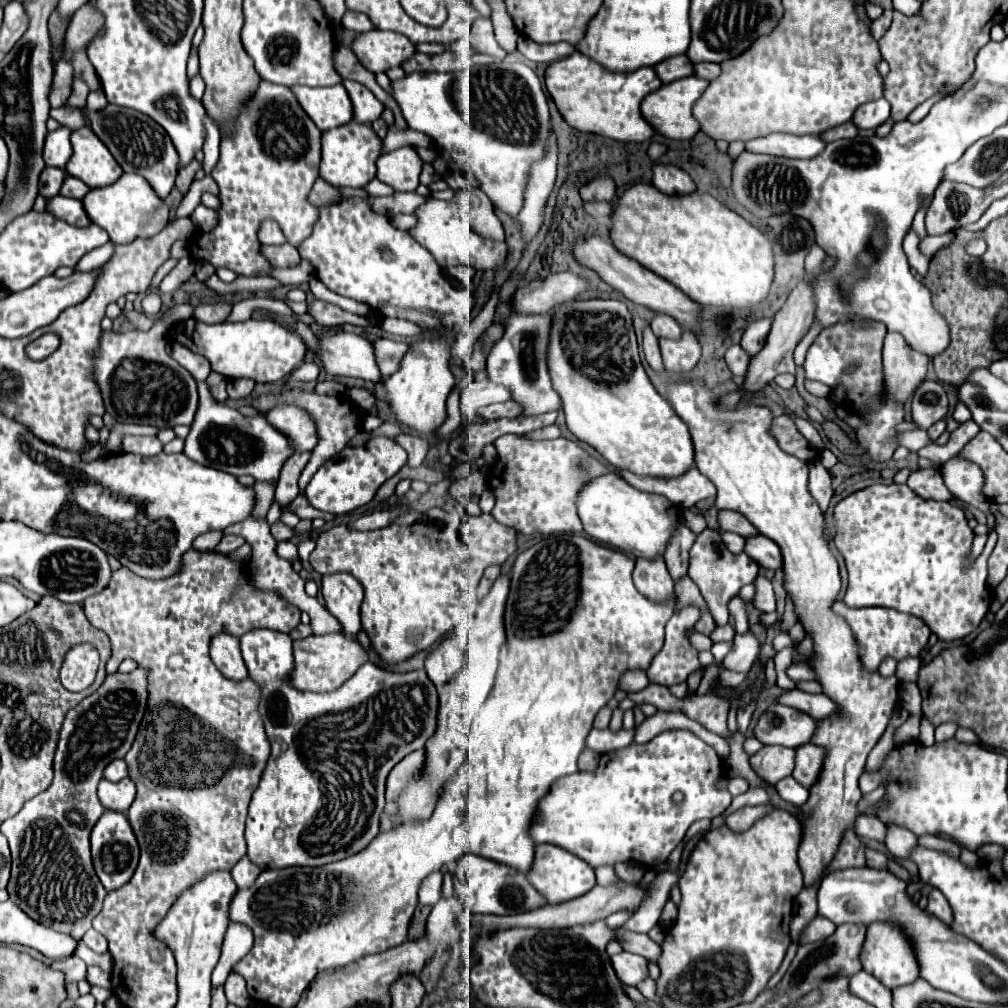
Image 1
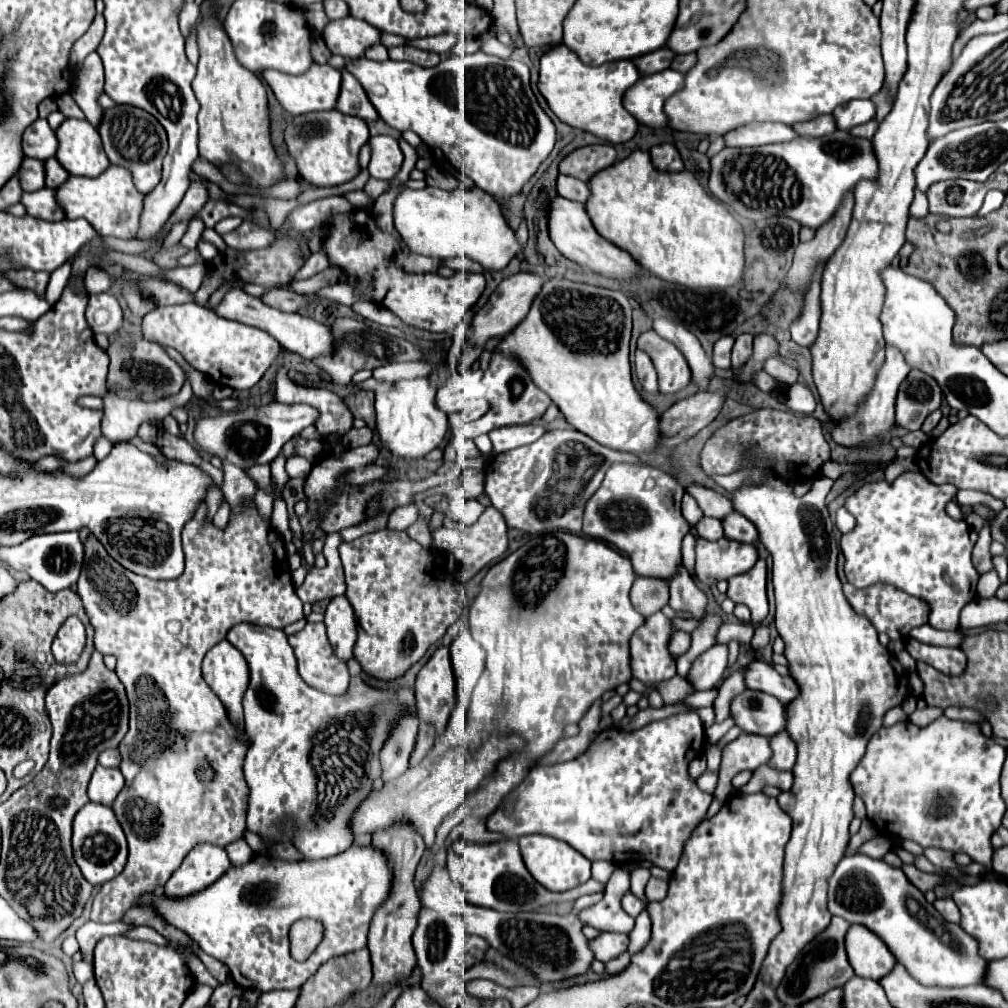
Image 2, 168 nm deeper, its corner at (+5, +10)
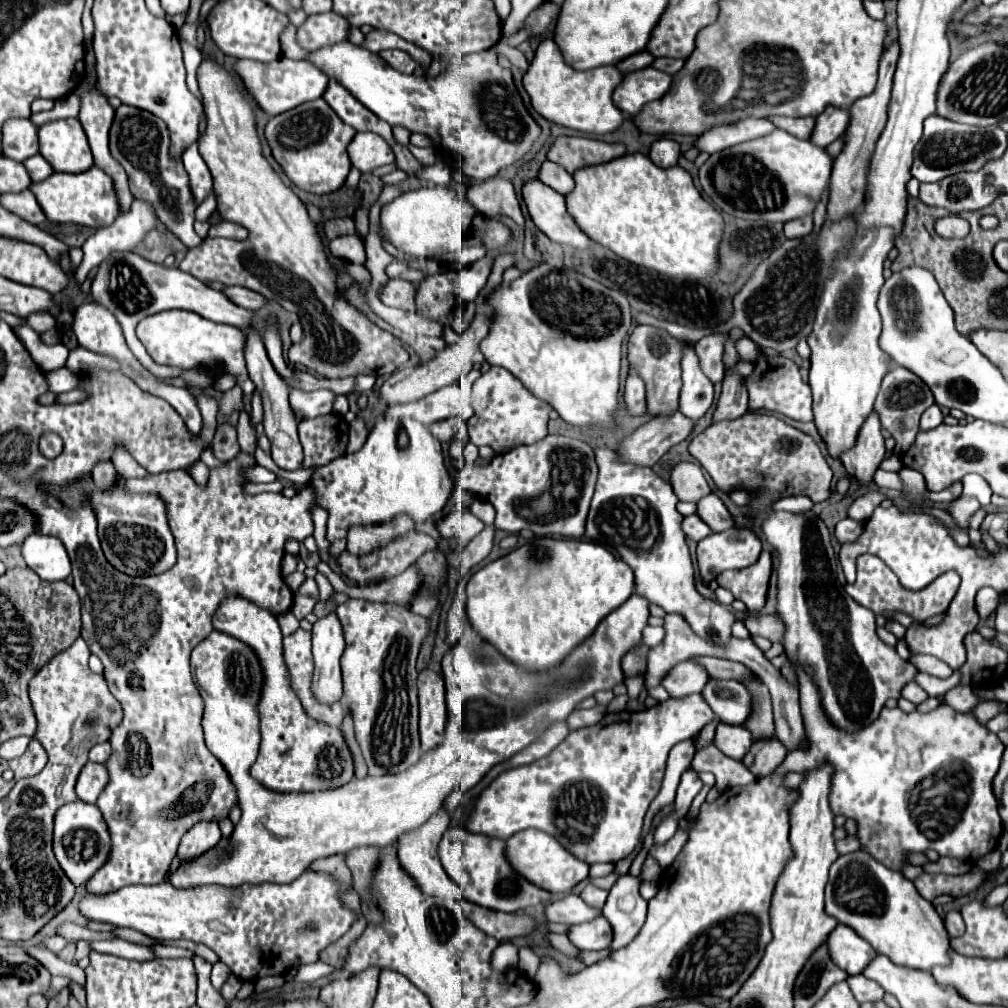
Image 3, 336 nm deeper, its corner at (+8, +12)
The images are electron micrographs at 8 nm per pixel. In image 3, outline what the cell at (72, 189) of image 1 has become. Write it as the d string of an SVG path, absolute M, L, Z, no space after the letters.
M36 155L36 157L30 157L28 161L24 161L24 167L28 169L28 173L32 173L32 181L38 183L38 181L44 181L46 177L50 177L54 173L52 165L42 157L42 155Z

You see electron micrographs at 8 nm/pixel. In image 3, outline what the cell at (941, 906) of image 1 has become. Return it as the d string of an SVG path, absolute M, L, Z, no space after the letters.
M948 911L944 923L946 923L950 937L958 937L960 933L964 933L964 921L962 921L962 915L958 911Z

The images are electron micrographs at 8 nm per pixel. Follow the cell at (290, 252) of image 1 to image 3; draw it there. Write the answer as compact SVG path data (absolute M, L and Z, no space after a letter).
M222 221L220 225L212 225L208 231L210 237L226 237L226 239L236 239L236 241L244 241L248 239L248 229L244 229L238 223L228 223Z

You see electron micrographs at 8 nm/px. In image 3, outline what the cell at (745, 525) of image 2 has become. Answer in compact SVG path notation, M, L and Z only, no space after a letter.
M710 493L704 497L704 501L698 501L698 513L704 517L704 523L708 523L712 531L728 531L734 527L734 517L718 495Z

